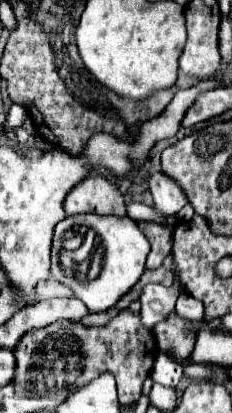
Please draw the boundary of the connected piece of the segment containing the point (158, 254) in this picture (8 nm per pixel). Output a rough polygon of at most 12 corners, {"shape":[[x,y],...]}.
{"shape":[[142,229],[152,245],[148,269],[162,265],[172,247],[172,229]]}

